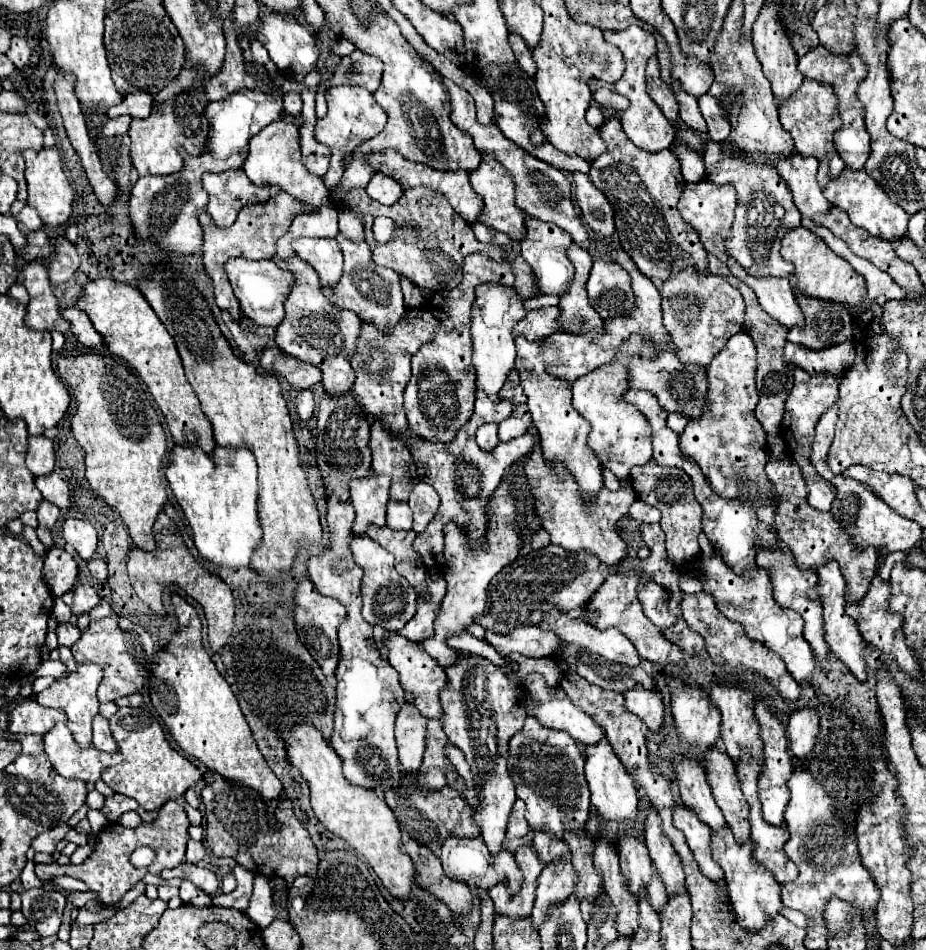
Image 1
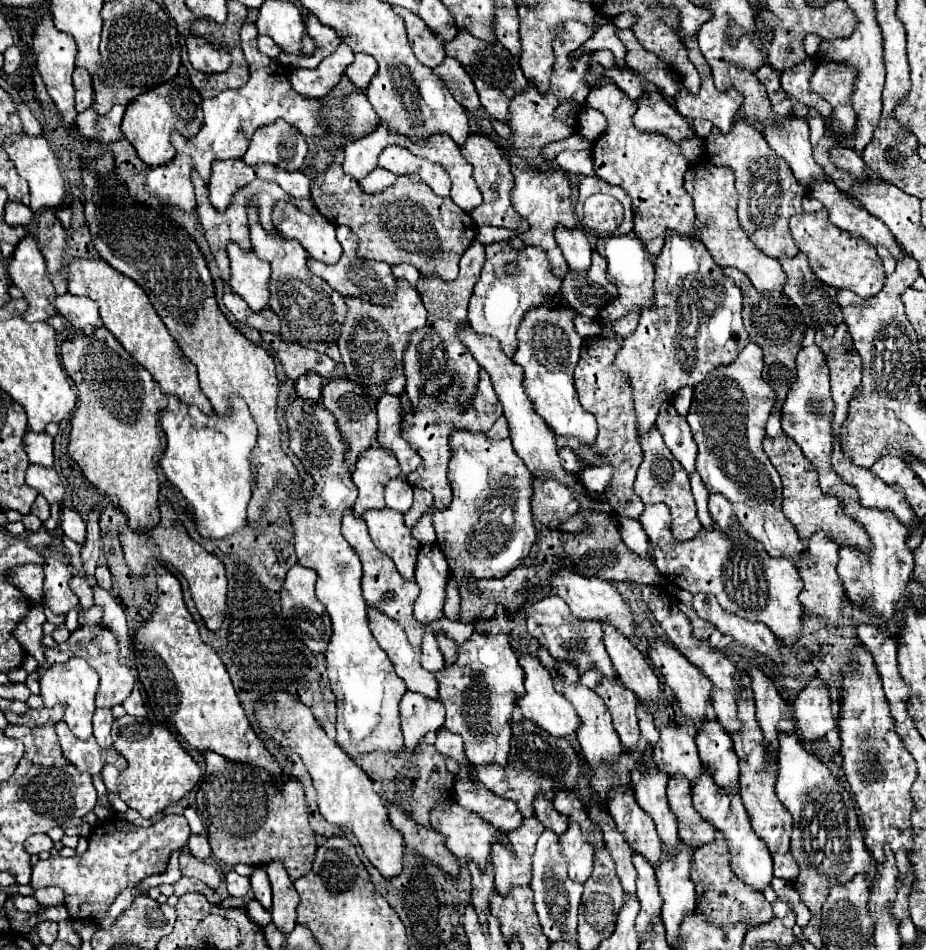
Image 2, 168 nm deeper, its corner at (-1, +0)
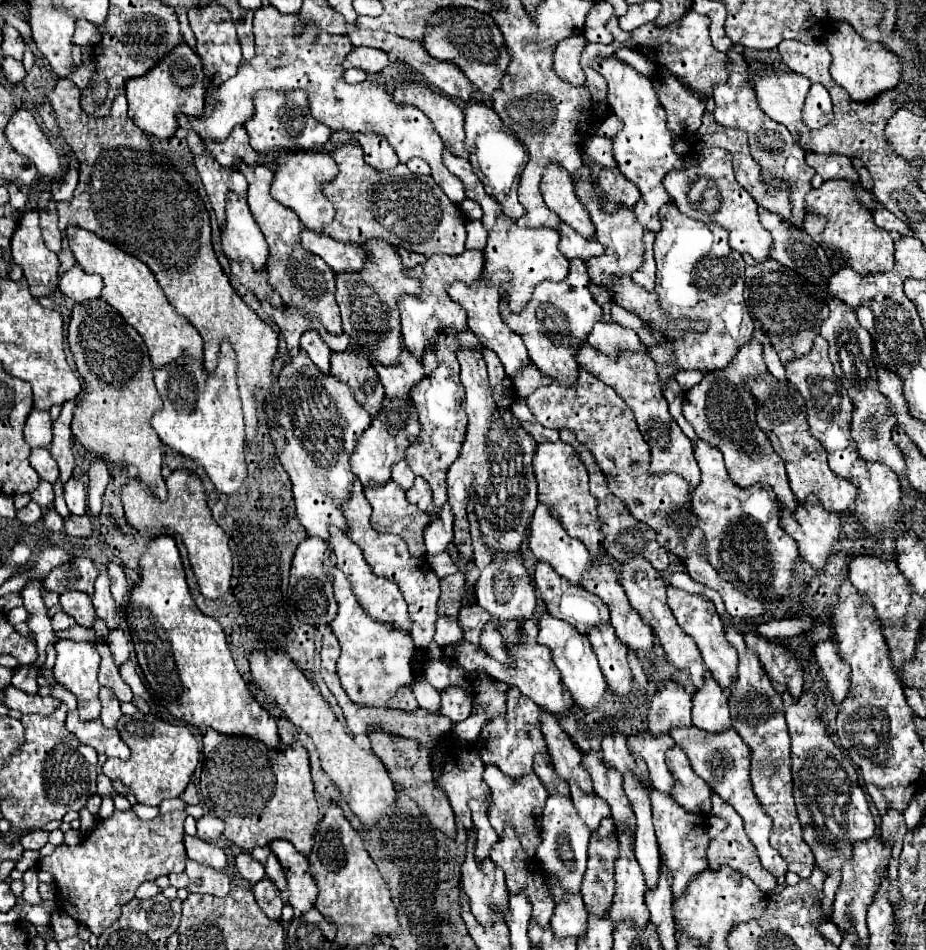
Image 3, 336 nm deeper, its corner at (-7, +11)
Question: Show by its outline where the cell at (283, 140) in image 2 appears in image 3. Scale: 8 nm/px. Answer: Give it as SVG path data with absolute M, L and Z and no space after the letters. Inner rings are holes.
M261 90L253 96L255 112L245 122L249 140L253 150L257 152L277 152L277 150L315 150L321 148L329 136L331 128L327 124L317 122L309 110L309 98L303 90L291 92L275 92Z

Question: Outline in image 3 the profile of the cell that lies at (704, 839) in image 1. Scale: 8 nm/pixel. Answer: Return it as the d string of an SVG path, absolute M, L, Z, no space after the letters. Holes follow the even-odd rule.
M679 746L667 752L667 768L673 776L673 798L689 812L707 816L711 812L711 788L693 772L687 754Z

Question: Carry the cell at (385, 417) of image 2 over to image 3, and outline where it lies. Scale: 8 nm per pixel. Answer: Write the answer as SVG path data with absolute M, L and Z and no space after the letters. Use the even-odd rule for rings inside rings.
M405 346L397 358L397 364L383 366L379 360L371 358L373 368L379 374L379 380L385 386L385 394L389 398L409 398L409 390L423 378L423 364L421 360L409 352Z

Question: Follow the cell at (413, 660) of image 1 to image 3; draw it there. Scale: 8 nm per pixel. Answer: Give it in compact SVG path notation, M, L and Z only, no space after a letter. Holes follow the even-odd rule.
M331 526L329 536L331 536L331 538L329 538L331 548L333 548L335 556L337 556L337 566L339 566L341 572L347 574L347 578L349 578L349 582L351 582L351 586L353 586L353 592L355 592L357 600L363 604L363 608L365 608L375 620L379 620L379 622L389 622L389 624L393 624L393 626L397 626L397 628L409 630L409 628L411 628L411 620L407 618L407 604L405 604L405 600L403 600L403 596L401 596L399 586L397 586L393 580L387 580L387 578L383 578L383 576L373 574L373 570L369 568L369 564L367 564L365 558L363 558L361 548L359 548L355 542L351 542L345 532L341 532L339 528Z

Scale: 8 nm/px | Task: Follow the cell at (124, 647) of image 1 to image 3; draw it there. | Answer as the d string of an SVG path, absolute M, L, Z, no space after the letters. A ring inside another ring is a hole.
M97 644L97 652L99 652L99 656L101 656L101 664L99 664L98 672L99 684L111 688L121 702L131 702L131 700L133 700L133 692L131 692L131 688L123 682L123 678L119 676L109 646L107 646L107 644Z

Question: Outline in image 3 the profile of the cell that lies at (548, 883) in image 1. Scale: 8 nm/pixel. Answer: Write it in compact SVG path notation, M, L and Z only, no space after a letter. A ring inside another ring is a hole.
M569 780L571 786L571 798L575 802L575 808L581 816L581 820L587 824L587 828L591 828L591 832L599 826L599 822L611 814L611 810L607 808L607 802L603 802L603 798L599 798L597 794L587 794L583 792L575 780Z

